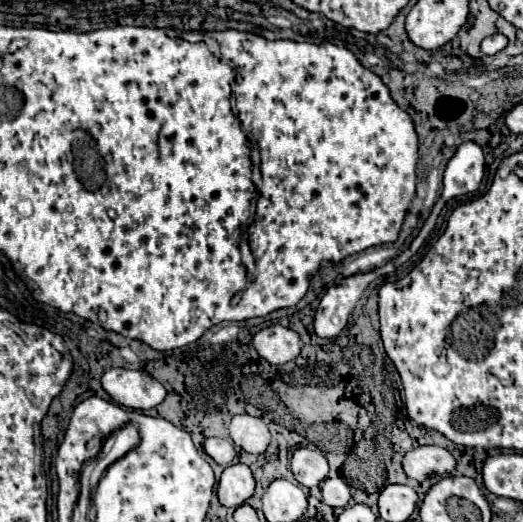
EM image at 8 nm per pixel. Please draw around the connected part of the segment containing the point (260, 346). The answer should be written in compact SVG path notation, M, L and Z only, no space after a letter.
M280 324L262 328L252 338L252 344L260 358L264 358L270 364L286 364L300 354L300 336L294 330L284 328Z

